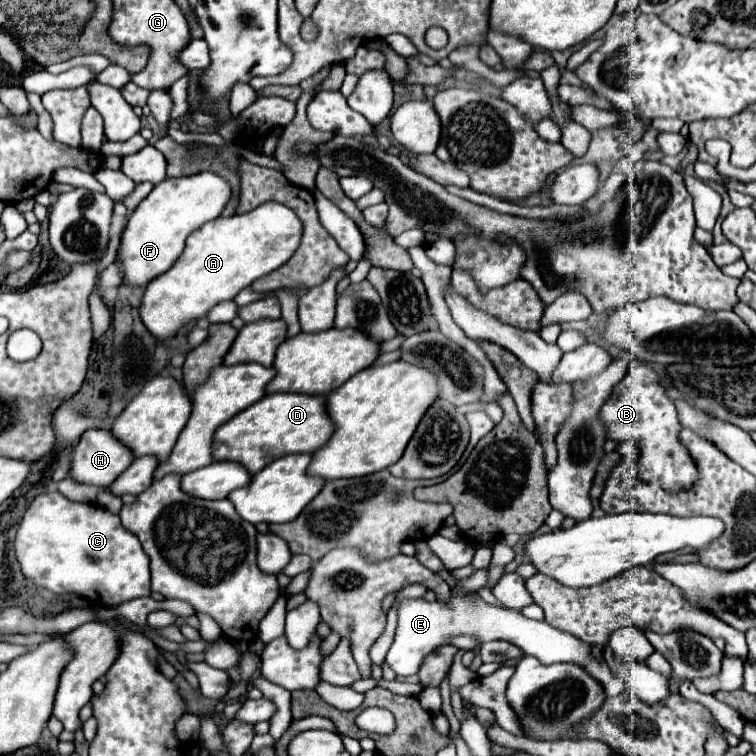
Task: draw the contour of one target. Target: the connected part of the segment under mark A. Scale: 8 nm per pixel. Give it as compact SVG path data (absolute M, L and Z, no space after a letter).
M265 202L251 212L205 222L187 238L185 252L171 270L149 282L141 304L141 320L153 336L173 336L187 322L203 318L215 304L233 300L257 278L283 266L299 248L301 234L303 222L295 210L281 202Z

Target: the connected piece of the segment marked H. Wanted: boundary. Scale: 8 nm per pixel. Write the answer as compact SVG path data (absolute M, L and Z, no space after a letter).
M87 430L73 456L71 456L71 478L75 478L77 482L83 482L83 484L93 484L93 486L99 486L99 488L107 488L113 484L115 478L121 476L121 472L135 460L133 452L123 444L119 442L109 430Z

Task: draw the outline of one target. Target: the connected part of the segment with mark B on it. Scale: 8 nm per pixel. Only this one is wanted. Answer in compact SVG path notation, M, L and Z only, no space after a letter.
M635 358L631 360L625 378L615 384L611 396L603 400L599 420L607 430L607 440L637 442L639 460L631 468L637 480L657 484L667 494L691 490L699 480L697 464L679 440L679 432L683 430L683 426L679 422L677 408L667 396L667 388L661 384L661 376L649 364L643 364Z

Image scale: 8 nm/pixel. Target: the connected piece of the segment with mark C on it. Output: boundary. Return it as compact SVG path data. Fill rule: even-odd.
M45 492L39 494L31 506L25 510L17 538L15 538L15 552L19 558L21 572L27 580L35 582L37 588L45 590L47 594L61 596L65 592L79 594L87 598L91 604L97 606L117 606L121 602L133 600L137 596L149 596L149 558L141 550L141 542L125 530L117 518L117 514L111 514L103 506L95 504L83 504L67 500L61 492Z

